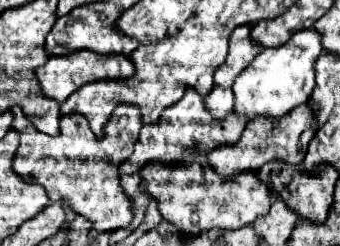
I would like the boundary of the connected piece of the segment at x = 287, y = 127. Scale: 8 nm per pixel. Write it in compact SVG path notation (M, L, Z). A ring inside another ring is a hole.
M309 102L299 104L295 110L279 118L277 124L273 118L267 118L267 116L253 118L245 126L239 142L213 148L209 152L209 162L211 166L215 166L215 170L219 170L219 174L223 174L223 178L231 178L233 174L239 174L243 170L259 170L259 166L267 164L273 158L283 158L287 164L295 166L303 162L313 134L315 134L315 112L311 110Z

